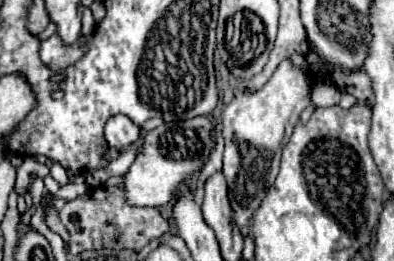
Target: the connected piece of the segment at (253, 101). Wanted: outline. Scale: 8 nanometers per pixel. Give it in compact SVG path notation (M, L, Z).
M285 58L267 84L259 90L237 90L223 110L223 176L229 186L235 220L247 236L247 222L261 206L269 186L275 182L283 148L287 146L301 112L311 104L311 82L307 74Z

